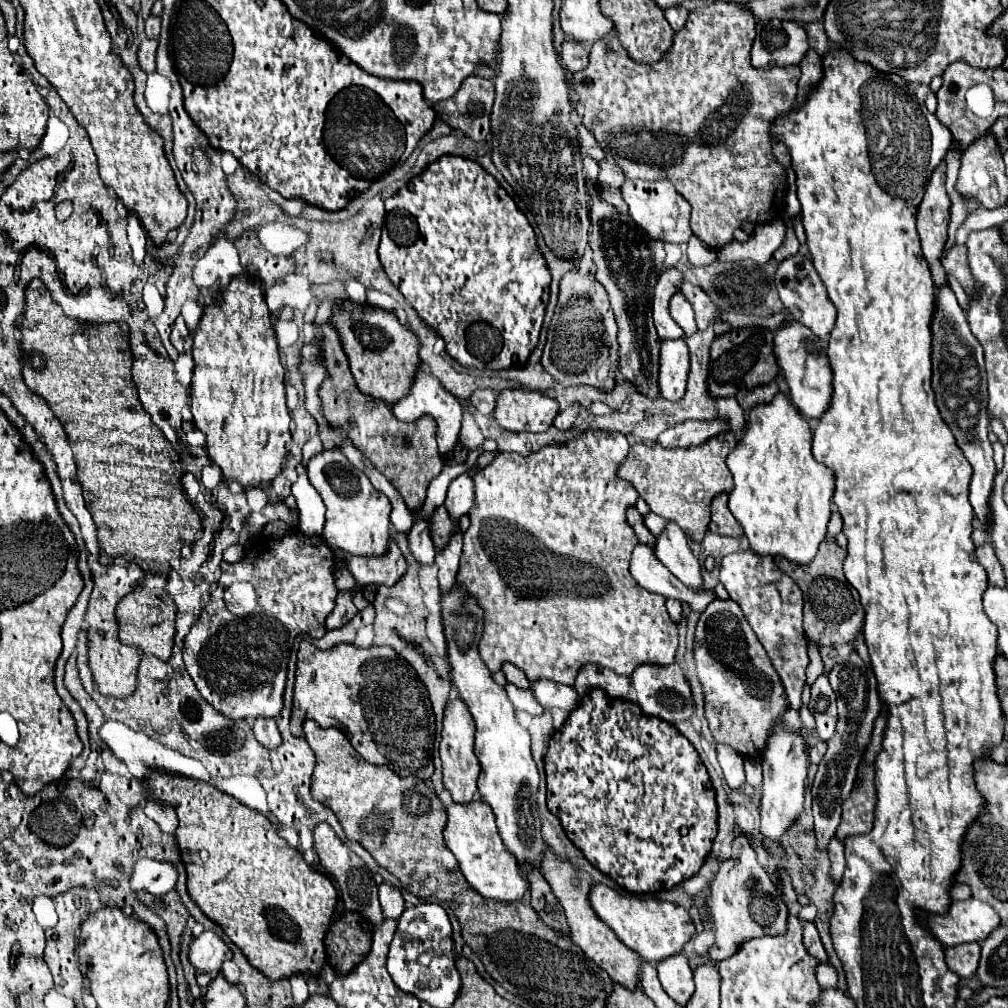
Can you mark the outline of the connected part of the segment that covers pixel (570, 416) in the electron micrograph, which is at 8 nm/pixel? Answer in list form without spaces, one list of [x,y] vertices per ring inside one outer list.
[[[568,407],[568,409],[560,411],[560,413],[556,415],[556,419],[554,419],[554,427],[560,429],[560,431],[568,431],[568,429],[572,429],[574,419],[576,419],[576,411],[578,411],[576,407]]]

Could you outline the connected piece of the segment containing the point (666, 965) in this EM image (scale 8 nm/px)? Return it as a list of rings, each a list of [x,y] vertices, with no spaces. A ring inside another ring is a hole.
[[[672,955],[658,963],[658,975],[664,991],[682,1007],[690,1001],[694,993],[694,981],[690,975],[690,965],[684,955]]]

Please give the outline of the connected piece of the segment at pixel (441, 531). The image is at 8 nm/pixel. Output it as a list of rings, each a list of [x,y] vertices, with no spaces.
[[[438,507],[432,515],[432,539],[434,539],[434,545],[438,549],[442,549],[444,545],[448,545],[450,537],[458,531],[458,525],[456,521],[450,519],[446,507]]]

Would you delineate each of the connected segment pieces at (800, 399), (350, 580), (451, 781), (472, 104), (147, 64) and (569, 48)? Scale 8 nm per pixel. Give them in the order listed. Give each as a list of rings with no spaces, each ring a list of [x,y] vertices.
[[[788,321],[774,333],[774,353],[778,357],[778,365],[786,375],[794,405],[802,411],[804,417],[820,419],[830,407],[832,397],[832,367],[828,363],[826,343],[808,331],[808,327],[796,321]]]
[[[337,568],[334,570],[335,585],[339,591],[351,590],[355,585],[355,579],[352,574],[345,568]]]
[[[460,699],[450,701],[446,705],[440,757],[442,757],[442,767],[444,767],[444,787],[450,791],[454,803],[460,803],[460,805],[470,803],[476,795],[476,779],[478,779],[480,767],[474,755],[474,719],[472,715],[468,715],[468,709]]]
[[[470,75],[452,99],[438,105],[434,103],[432,109],[452,129],[460,129],[472,141],[484,141],[490,133],[492,103],[494,83],[490,79]]]
[[[144,39],[140,43],[138,61],[140,61],[142,71],[146,71],[146,73],[152,73],[156,69],[156,47],[158,47],[156,39]]]
[[[568,37],[562,45],[562,65],[572,73],[584,69],[588,65],[588,45]]]

